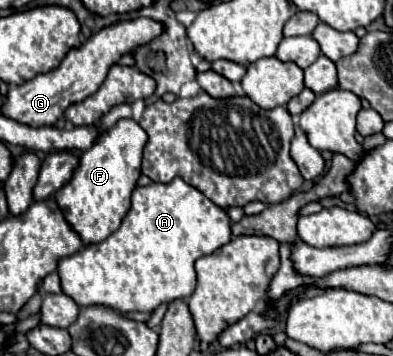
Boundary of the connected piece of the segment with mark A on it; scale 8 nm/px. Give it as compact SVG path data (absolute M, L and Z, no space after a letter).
M174 178L170 184L148 184L132 192L132 208L122 220L122 226L98 244L84 246L70 258L60 260L58 274L62 280L62 292L70 296L78 306L106 306L116 312L152 312L160 304L190 298L196 286L194 262L200 256L214 254L230 242L232 220L226 210L214 206L200 190L194 190L182 178Z

